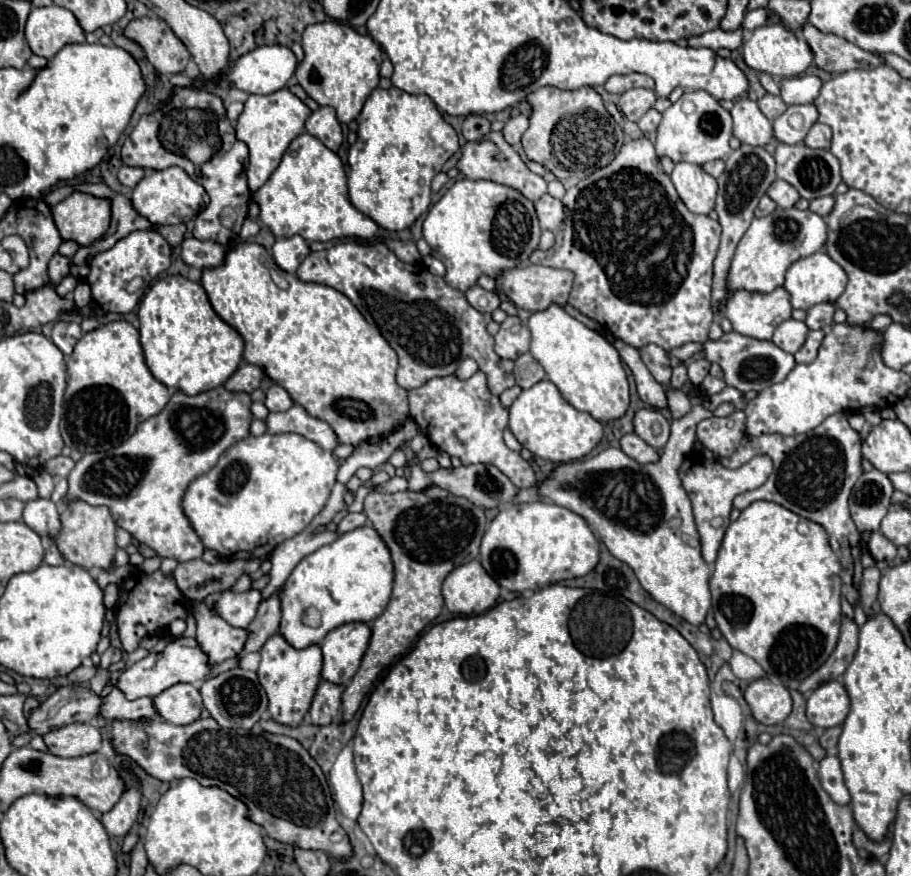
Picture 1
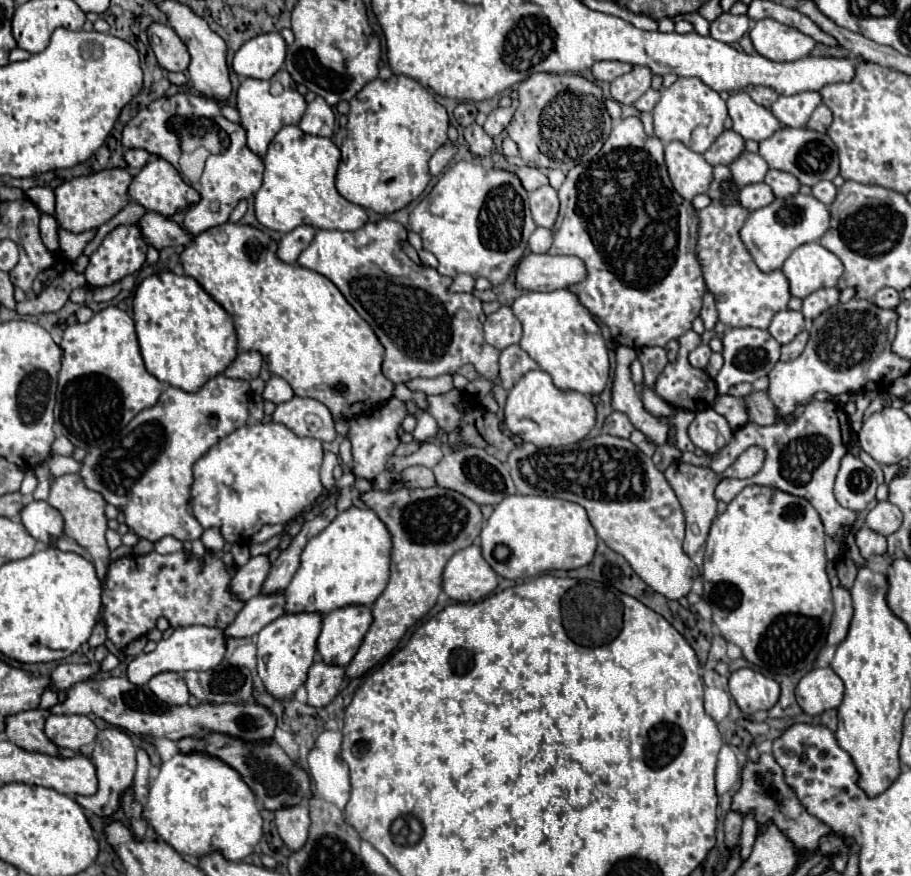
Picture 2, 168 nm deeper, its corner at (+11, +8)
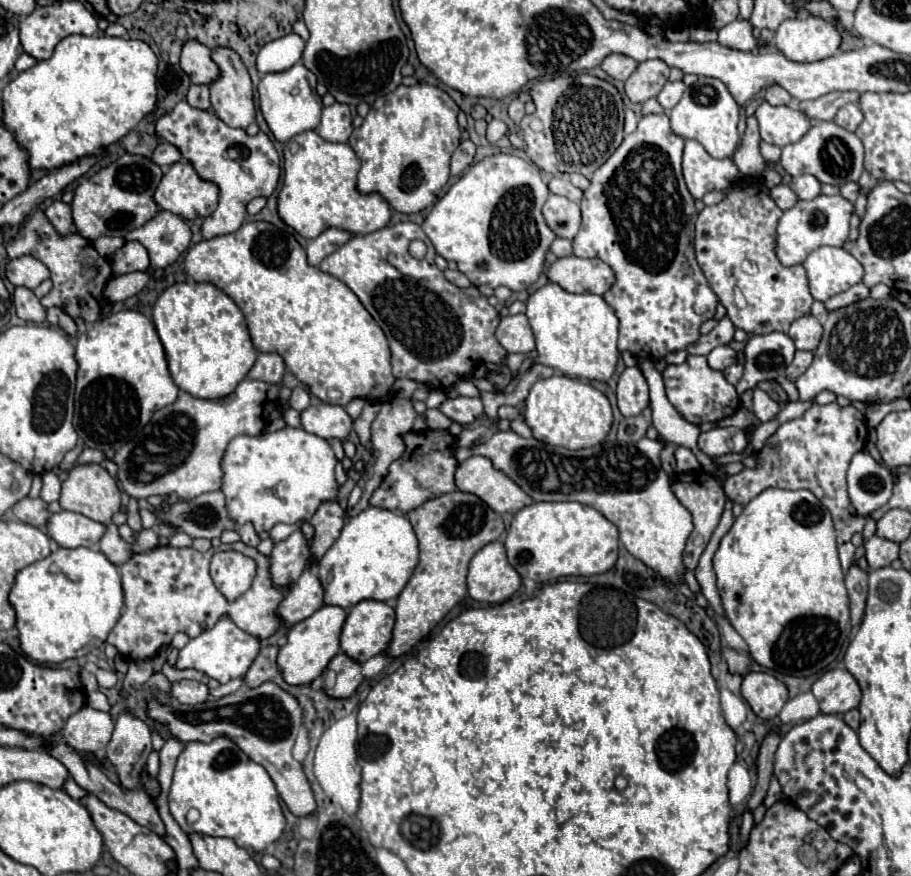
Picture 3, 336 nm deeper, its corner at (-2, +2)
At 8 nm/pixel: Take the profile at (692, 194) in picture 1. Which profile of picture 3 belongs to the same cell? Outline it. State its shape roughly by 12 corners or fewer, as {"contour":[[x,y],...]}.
{"contour":[[696,140],[682,158],[694,198],[726,190],[738,176],[732,158],[712,158]]}

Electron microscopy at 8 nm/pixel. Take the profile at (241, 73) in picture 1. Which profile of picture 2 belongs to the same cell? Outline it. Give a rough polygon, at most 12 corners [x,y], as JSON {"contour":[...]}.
{"contour":[[279,32],[259,34],[237,50],[239,76],[269,80],[283,66]]}

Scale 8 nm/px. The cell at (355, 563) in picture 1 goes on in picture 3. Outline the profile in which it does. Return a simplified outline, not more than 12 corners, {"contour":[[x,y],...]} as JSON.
{"contour":[[370,506],[318,564],[324,604],[394,600],[416,564],[408,518]]}

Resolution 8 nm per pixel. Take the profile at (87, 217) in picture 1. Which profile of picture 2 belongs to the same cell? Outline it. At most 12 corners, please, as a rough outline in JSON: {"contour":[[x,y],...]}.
{"contour":[[107,168],[55,188],[69,232],[99,228],[127,206],[133,176]]}

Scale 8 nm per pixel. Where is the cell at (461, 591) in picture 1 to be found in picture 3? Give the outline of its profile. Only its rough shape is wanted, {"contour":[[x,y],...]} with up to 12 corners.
{"contour":[[504,544],[470,562],[468,596],[498,604],[520,588]]}

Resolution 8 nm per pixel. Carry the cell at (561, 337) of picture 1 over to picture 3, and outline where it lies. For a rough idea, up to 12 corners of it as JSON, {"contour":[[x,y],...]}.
{"contour":[[596,294],[528,298],[538,362],[608,382],[618,320]]}

